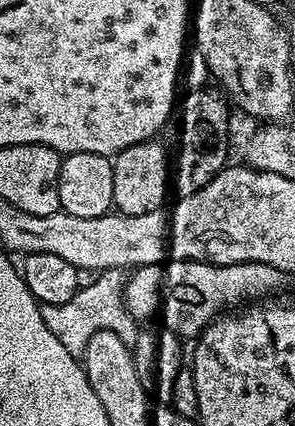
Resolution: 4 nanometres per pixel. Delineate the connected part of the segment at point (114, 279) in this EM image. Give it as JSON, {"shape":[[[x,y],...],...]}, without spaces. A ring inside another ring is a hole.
{"shape":[[[106,268],[97,275],[93,285],[80,288],[70,301],[62,304],[40,304],[42,320],[68,352],[75,356],[83,355],[90,338],[102,329],[114,331],[122,338],[122,342],[126,342],[131,348],[135,347],[140,326],[128,312],[127,304],[124,302],[125,283],[123,269]]]}

